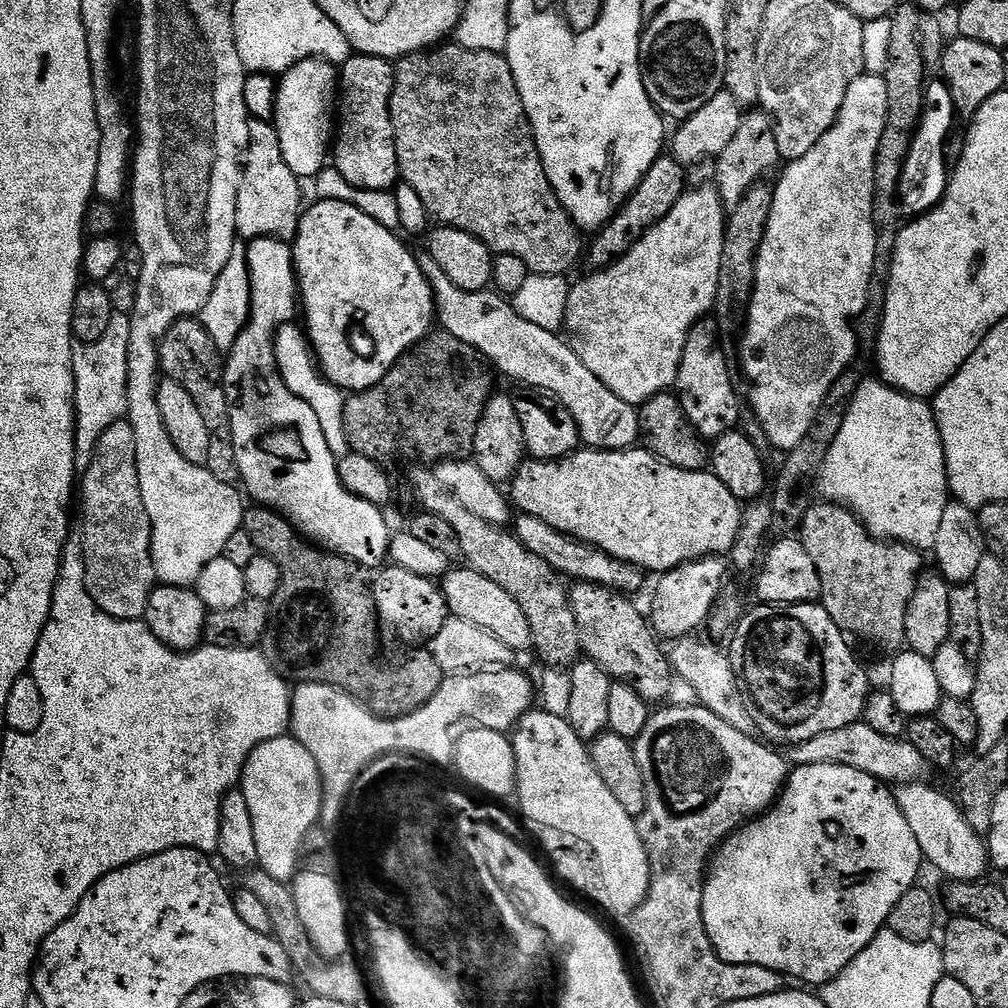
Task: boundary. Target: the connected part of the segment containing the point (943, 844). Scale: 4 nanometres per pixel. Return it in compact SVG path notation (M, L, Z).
M908 782L903 786L897 787L894 792L896 803L900 805L910 830L914 830L914 838L918 838L921 857L927 863L929 860L942 875L949 876L952 882L979 881L983 877L980 875L988 868L988 858L990 858L989 845L982 839L981 833L975 832L970 826L970 822L966 822L963 812L960 811L959 803L953 797L951 800L946 793L939 792L938 789L931 788L930 785L924 783Z

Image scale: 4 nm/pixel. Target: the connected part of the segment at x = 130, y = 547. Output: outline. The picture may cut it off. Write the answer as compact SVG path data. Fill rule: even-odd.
M127 419L102 434L78 484L78 539L84 552L84 581L90 598L119 620L141 619L157 583L152 565L152 523L142 502L134 430Z

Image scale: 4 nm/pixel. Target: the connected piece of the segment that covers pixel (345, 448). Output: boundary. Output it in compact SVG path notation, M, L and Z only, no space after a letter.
M295 323L285 324L276 333L276 366L280 369L280 377L285 382L293 382L291 390L295 396L302 398L314 414L318 414L318 422L322 422L322 434L326 434L326 442L330 452L340 458L351 452L349 440L346 438L344 428L344 402L345 395L339 388L327 380L323 371L318 367L318 361L312 351L311 343L303 327L296 328Z

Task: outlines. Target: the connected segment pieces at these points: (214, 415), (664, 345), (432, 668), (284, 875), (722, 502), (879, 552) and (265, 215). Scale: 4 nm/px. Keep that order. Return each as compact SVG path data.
M185 318L177 321L175 325L160 340L160 366L163 375L167 379L178 382L190 394L190 398L194 398L194 402L198 406L198 410L202 410L202 414L206 418L206 426L212 431L213 439L210 446L210 458L207 467L213 470L221 470L220 468L229 467L230 462L235 461L236 455L232 449L232 431L228 425L228 403L226 402L226 394L224 393L224 365L222 363L222 352L216 349L216 344L212 341L212 336L199 324L199 319Z
M712 186L689 187L680 195L678 202L674 202L670 214L666 214L666 218L662 218L662 222L658 222L653 226L629 252L624 253L610 267L593 271L591 274L588 274L592 276L578 281L577 284L575 281L569 287L563 326L566 339L578 354L578 358L582 358L582 366L586 366L586 370L590 370L590 374L594 374L594 378L598 378L598 382L602 382L610 391L618 394L618 398L622 398L622 402L639 406L645 404L651 396L657 396L660 392L669 391L675 385L676 375L680 369L682 350L686 346L688 332L698 321L705 319L713 311L716 303L718 282L720 281L720 271L722 270L722 254L724 253L725 223L726 205L720 199L719 191Z
M252 506L245 511L244 523L242 525L243 531L250 534L250 538L254 538L254 546L263 555L271 558L271 560L280 567L280 585L278 590L272 596L270 607L268 610L268 629L264 632L262 641L262 651L264 657L268 659L272 669L278 675L284 677L289 682L299 682L301 684L331 684L334 688L339 688L348 696L354 697L359 704L364 705L369 712L375 716L382 716L385 718L395 718L398 716L408 716L412 712L417 712L419 708L426 702L430 702L430 698L434 698L434 694L440 689L440 684L446 678L444 671L438 666L438 662L434 662L431 651L420 650L416 656L416 660L412 660L409 664L400 664L397 668L387 668L386 665L380 664L380 644L382 645L382 637L378 631L378 617L376 614L376 599L372 597L372 589L369 581L364 581L365 573L362 571L360 565L354 563L353 560L347 560L344 556L337 556L336 553L327 551L315 543L309 542L305 537L301 536L279 512L265 508L263 506Z
M285 734L262 742L252 751L238 788L246 794L246 806L250 806L250 818L254 822L254 846L258 846L256 864L275 880L291 881L298 872L296 863L302 855L304 840L317 827L316 819L322 816L324 784L320 781L320 767L310 758L310 750L306 750L295 736Z
M643 446L607 450L585 447L560 460L528 458L512 477L511 488L511 503L515 507L517 504L520 512L542 518L554 530L593 544L598 550L648 574L663 574L690 560L703 560L705 556L723 557L731 553L740 529L741 501L711 471L675 468Z
M816 502L809 507L800 521L798 538L802 546L806 546L806 554L814 558L814 566L818 566L818 578L822 582L819 603L824 605L830 618L834 618L840 631L852 638L857 636L884 652L899 653L905 647L906 610L922 575L920 567L924 560L920 556L923 555L908 544L879 540L870 535L856 515L831 502Z
M253 119L248 126L250 143L242 164L242 175L236 198L236 230L245 241L258 236L274 236L277 240L292 242L296 239L296 227L300 225L301 181L286 166L282 158L275 127L268 120Z

